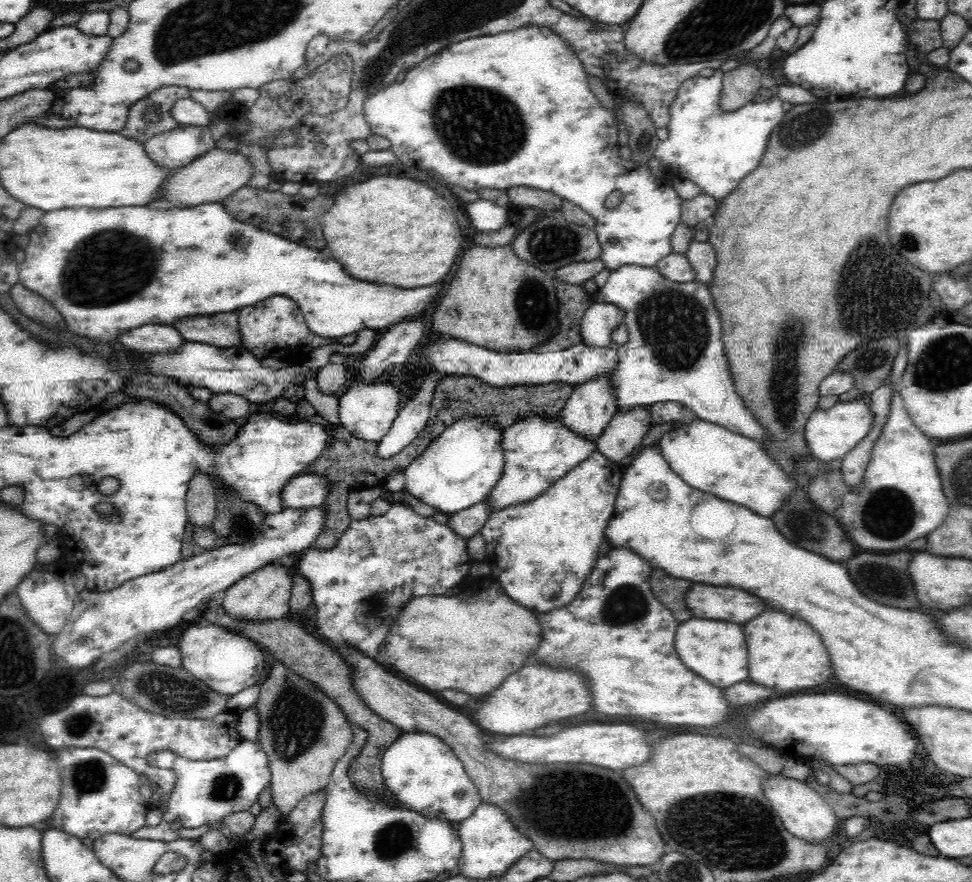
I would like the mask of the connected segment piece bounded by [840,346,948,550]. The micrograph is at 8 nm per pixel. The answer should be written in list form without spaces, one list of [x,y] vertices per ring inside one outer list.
[[[900,346],[890,372],[894,394],[890,398],[888,420],[880,438],[874,442],[862,484],[856,490],[846,492],[842,504],[844,512],[840,524],[848,538],[864,550],[900,550],[904,544],[928,536],[948,514],[948,498],[944,498],[946,494],[940,484],[934,450],[926,434],[912,422],[900,396],[900,380],[904,376],[906,362],[906,350]]]

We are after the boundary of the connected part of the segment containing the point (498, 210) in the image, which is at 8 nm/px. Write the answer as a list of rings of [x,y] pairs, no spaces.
[[[480,198],[480,200],[464,204],[464,206],[466,206],[466,210],[460,210],[460,212],[468,212],[470,222],[474,224],[474,228],[478,232],[496,232],[508,220],[508,210],[490,200]]]

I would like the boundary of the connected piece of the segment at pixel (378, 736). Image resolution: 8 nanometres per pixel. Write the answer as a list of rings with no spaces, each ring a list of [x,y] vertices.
[[[210,606],[204,610],[204,620],[226,628],[230,632],[236,632],[244,638],[250,638],[252,642],[256,642],[264,652],[268,650],[278,662],[282,662],[290,672],[298,674],[300,678],[312,682],[312,686],[318,686],[332,702],[336,702],[340,706],[340,710],[346,714],[348,722],[352,724],[352,728],[362,728],[362,732],[366,732],[366,744],[362,746],[360,754],[356,758],[352,758],[348,774],[350,780],[354,782],[354,786],[358,788],[366,788],[366,790],[374,790],[378,798],[384,798],[386,792],[382,792],[382,788],[386,786],[384,778],[382,778],[382,756],[384,752],[402,736],[402,732],[382,720],[380,716],[376,716],[358,696],[358,692],[352,688],[352,670],[350,666],[340,658],[340,654],[336,654],[330,646],[326,646],[324,642],[316,640],[314,636],[310,636],[298,622],[294,622],[290,616],[288,618],[280,618],[280,620],[244,620],[244,618],[232,618],[228,616],[228,612],[220,606]]]

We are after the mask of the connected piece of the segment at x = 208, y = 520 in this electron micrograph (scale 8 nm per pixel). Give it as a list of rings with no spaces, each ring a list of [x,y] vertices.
[[[196,472],[190,478],[190,488],[186,494],[188,520],[194,528],[212,528],[216,516],[216,488],[210,474]]]

